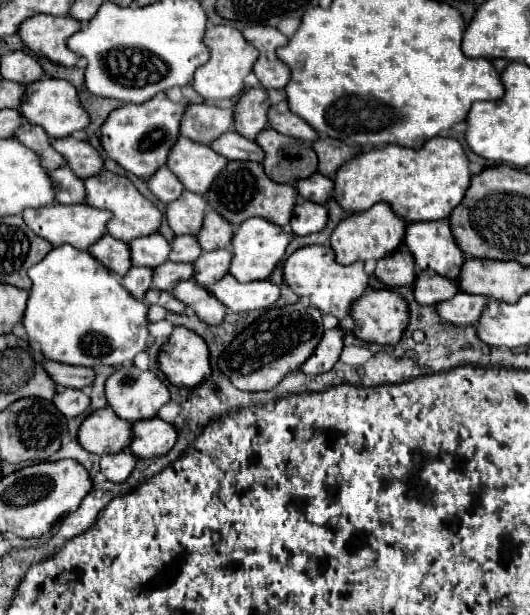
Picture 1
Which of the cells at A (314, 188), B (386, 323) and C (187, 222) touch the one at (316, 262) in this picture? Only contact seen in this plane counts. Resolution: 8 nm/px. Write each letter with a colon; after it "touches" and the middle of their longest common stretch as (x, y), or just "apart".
A: apart
B: touches (357, 299)
C: apart

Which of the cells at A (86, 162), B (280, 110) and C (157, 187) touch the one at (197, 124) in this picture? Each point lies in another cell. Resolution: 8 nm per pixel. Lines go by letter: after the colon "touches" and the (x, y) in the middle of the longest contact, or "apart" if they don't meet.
A: apart
B: apart
C: apart

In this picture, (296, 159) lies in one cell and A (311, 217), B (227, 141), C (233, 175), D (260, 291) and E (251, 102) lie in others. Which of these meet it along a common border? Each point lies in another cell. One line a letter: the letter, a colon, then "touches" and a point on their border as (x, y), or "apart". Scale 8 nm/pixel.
A: apart
B: touches (261, 149)
C: touches (273, 179)
D: apart
E: touches (259, 133)

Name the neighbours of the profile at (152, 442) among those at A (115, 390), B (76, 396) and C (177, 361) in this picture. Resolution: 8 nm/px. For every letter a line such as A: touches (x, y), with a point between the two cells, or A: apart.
A: touches (145, 418)
B: apart
C: apart

